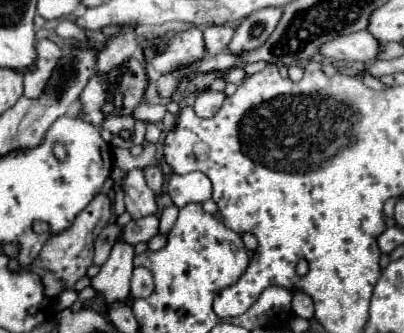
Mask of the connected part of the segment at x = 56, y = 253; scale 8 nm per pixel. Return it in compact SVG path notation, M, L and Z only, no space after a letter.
M100 192L100 194L76 216L76 220L70 224L70 228L58 232L58 234L52 234L52 236L48 238L48 242L42 246L42 252L40 252L40 256L34 260L32 268L34 268L34 272L42 278L48 298L56 298L62 290L74 288L74 284L76 284L82 276L86 276L86 270L88 270L90 264L92 264L92 252L90 252L90 248L88 248L88 240L94 236L98 224L100 224L100 222L106 222L106 220L110 218L110 208L112 208L110 198Z

